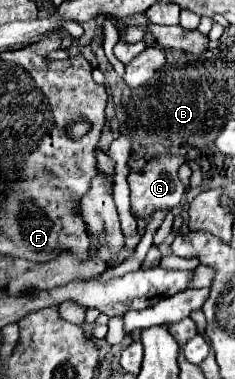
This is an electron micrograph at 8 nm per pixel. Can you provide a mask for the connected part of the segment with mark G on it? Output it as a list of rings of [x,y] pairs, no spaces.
[[[156,155],[144,163],[142,169],[130,171],[128,175],[128,185],[130,185],[130,211],[134,217],[148,219],[156,209],[172,209],[180,203],[180,199],[186,193],[186,187],[182,185],[178,177],[180,165],[186,163],[186,157],[180,155]]]

